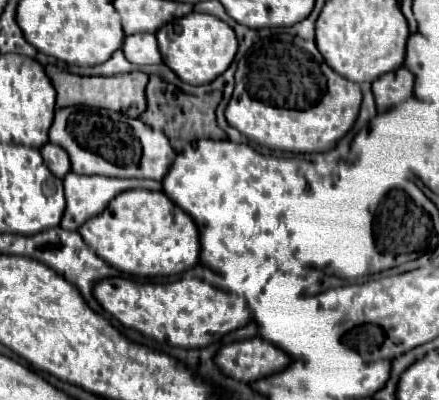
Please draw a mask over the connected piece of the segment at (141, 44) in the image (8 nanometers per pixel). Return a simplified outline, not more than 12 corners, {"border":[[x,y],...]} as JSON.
{"border":[[154,34],[126,36],[122,46],[132,64],[162,64]]}

